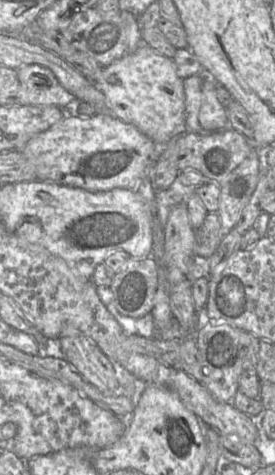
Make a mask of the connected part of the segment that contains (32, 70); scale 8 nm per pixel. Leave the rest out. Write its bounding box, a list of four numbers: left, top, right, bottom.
[16,64,76,107]

